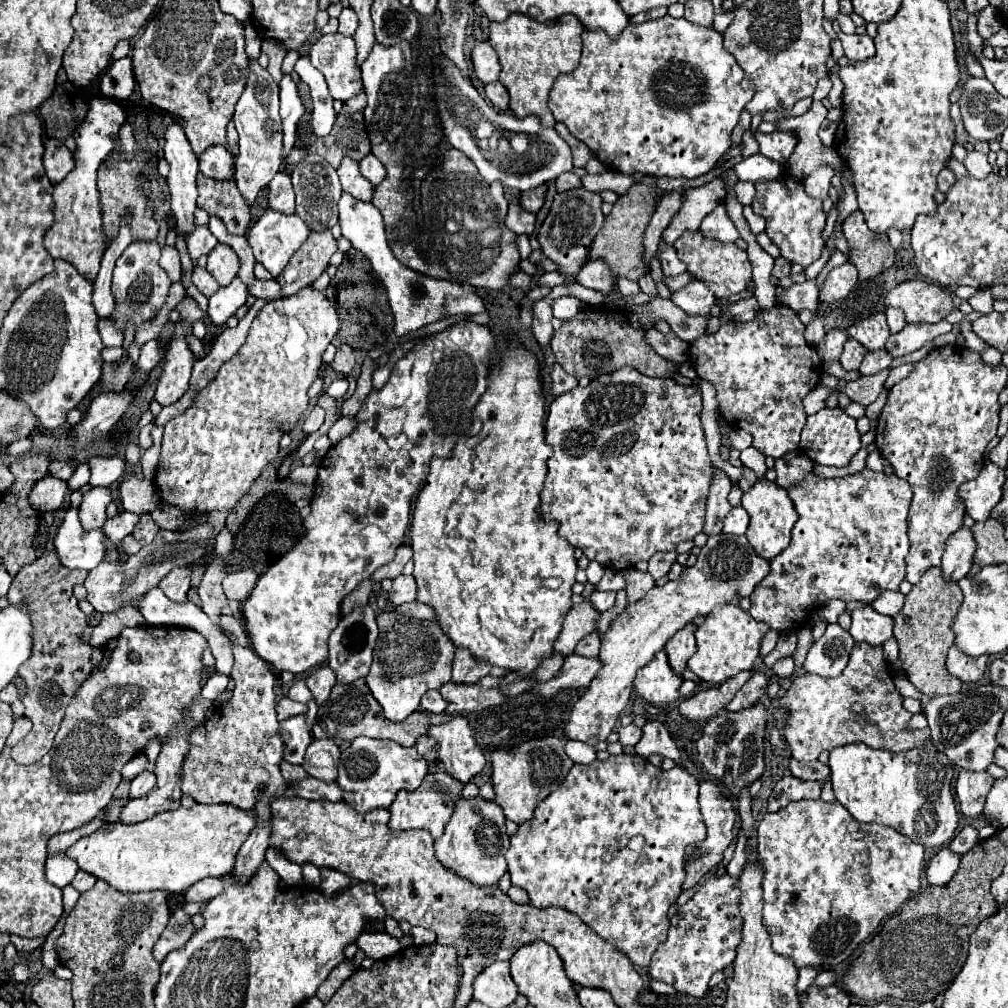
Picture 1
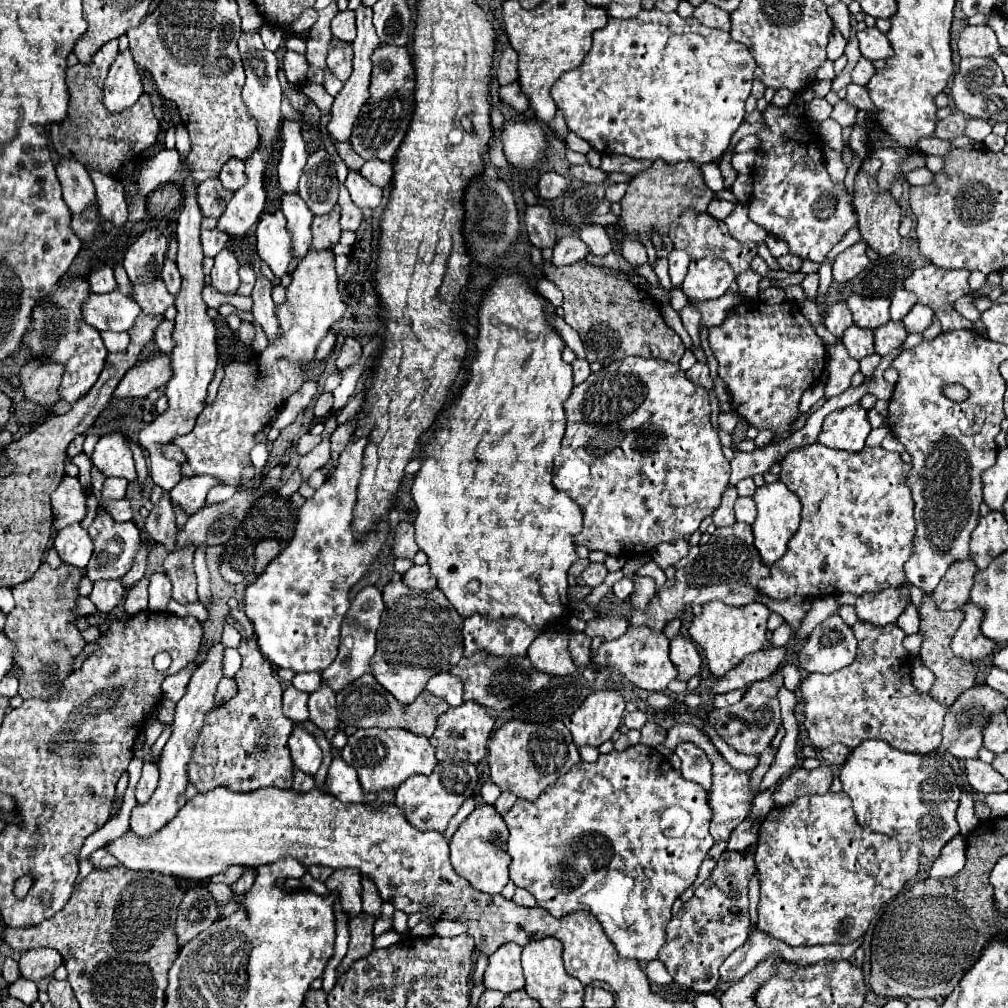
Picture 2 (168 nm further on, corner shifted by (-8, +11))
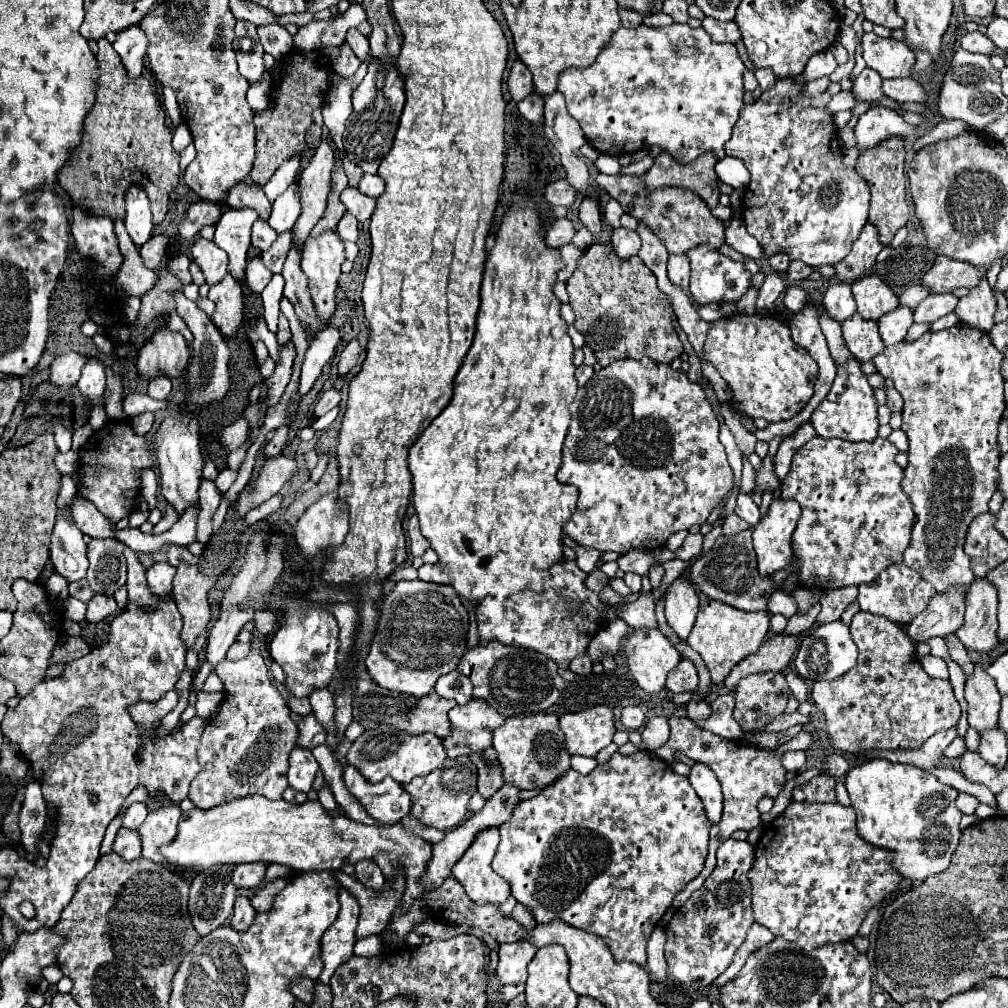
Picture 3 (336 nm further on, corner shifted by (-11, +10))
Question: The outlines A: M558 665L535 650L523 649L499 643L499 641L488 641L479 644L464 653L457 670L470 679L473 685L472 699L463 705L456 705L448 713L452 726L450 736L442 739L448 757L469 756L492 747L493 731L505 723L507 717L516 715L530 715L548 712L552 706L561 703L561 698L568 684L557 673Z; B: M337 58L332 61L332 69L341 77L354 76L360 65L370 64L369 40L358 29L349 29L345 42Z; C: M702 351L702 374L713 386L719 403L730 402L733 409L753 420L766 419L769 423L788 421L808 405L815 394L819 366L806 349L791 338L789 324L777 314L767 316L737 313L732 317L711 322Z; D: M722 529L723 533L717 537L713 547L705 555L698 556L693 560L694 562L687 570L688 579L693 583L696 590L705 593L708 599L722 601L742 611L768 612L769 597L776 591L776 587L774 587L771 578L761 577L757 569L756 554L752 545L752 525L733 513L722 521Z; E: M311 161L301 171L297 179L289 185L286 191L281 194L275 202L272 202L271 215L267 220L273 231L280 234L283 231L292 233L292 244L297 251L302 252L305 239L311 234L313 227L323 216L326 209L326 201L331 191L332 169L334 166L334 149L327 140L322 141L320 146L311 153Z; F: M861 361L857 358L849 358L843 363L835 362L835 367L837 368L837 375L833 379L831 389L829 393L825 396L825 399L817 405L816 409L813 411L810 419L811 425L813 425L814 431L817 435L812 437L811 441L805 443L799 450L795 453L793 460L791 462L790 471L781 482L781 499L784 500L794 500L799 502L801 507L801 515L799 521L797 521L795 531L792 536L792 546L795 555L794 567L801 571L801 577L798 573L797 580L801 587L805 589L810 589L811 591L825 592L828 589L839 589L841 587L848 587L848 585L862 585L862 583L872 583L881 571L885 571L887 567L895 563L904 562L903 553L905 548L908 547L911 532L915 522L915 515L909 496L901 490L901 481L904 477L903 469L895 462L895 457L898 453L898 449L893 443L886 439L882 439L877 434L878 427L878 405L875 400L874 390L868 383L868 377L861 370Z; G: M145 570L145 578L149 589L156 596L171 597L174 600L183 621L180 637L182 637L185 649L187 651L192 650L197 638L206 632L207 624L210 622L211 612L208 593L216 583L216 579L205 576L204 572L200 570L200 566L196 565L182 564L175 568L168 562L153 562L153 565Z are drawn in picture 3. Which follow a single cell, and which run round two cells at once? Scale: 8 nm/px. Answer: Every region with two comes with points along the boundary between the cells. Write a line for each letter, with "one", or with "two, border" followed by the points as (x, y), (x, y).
A: two, border (472, 698), (485, 700), (505, 718)
B: two, border (345, 41), (352, 52), (362, 63)
C: two, border (703, 363), (709, 363), (725, 381), (730, 388), (731, 401)
D: two, border (751, 529), (740, 530), (730, 535), (721, 534)
E: two, border (297, 179), (300, 213), (289, 229)
F: two, border (817, 435), (824, 438), (836, 437), (850, 441), (871, 441), (878, 436)
G: two, border (176, 568), (172, 580), (171, 596)

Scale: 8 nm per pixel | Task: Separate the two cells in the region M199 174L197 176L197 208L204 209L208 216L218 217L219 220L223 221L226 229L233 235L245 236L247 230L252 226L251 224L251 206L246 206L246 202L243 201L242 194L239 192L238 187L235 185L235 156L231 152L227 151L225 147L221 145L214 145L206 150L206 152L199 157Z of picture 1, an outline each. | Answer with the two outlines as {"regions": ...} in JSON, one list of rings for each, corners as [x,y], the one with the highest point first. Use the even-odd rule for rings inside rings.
{"regions":[[[[214,145],[199,157],[199,172],[211,180],[231,180],[235,173],[235,156],[221,145]]],[[[199,173],[197,190],[199,193],[197,208],[204,209],[208,216],[218,217],[233,235],[245,236],[247,234],[247,230],[252,226],[250,221],[251,206],[246,206],[246,202],[243,201],[242,194],[235,185],[235,178],[231,178],[231,180],[211,180],[210,177]]]]}

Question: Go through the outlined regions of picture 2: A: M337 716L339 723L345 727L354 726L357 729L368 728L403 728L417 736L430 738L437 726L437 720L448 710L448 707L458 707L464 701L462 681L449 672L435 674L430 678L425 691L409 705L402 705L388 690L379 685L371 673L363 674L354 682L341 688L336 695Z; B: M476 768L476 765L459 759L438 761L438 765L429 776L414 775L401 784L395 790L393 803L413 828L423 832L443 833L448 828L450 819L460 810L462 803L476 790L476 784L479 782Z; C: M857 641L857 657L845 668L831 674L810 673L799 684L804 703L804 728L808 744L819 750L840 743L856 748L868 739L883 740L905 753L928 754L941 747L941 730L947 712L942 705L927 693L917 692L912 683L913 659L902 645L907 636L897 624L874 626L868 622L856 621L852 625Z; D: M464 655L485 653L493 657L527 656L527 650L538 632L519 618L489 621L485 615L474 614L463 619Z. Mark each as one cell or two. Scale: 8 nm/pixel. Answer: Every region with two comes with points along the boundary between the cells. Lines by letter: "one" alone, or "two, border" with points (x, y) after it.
A: two, border (425, 691), (437, 695), (449, 706)
B: one
C: one
D: one

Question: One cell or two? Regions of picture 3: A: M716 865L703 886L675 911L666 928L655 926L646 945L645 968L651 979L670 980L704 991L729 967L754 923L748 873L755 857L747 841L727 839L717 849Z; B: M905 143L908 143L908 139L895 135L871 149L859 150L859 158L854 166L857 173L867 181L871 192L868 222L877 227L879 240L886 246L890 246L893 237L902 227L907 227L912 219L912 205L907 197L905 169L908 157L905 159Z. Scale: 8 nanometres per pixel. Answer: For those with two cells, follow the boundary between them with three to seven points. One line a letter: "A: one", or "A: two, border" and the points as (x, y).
A: two, border (664, 928), (663, 955), (665, 957), (666, 976), (668, 979)
B: one

